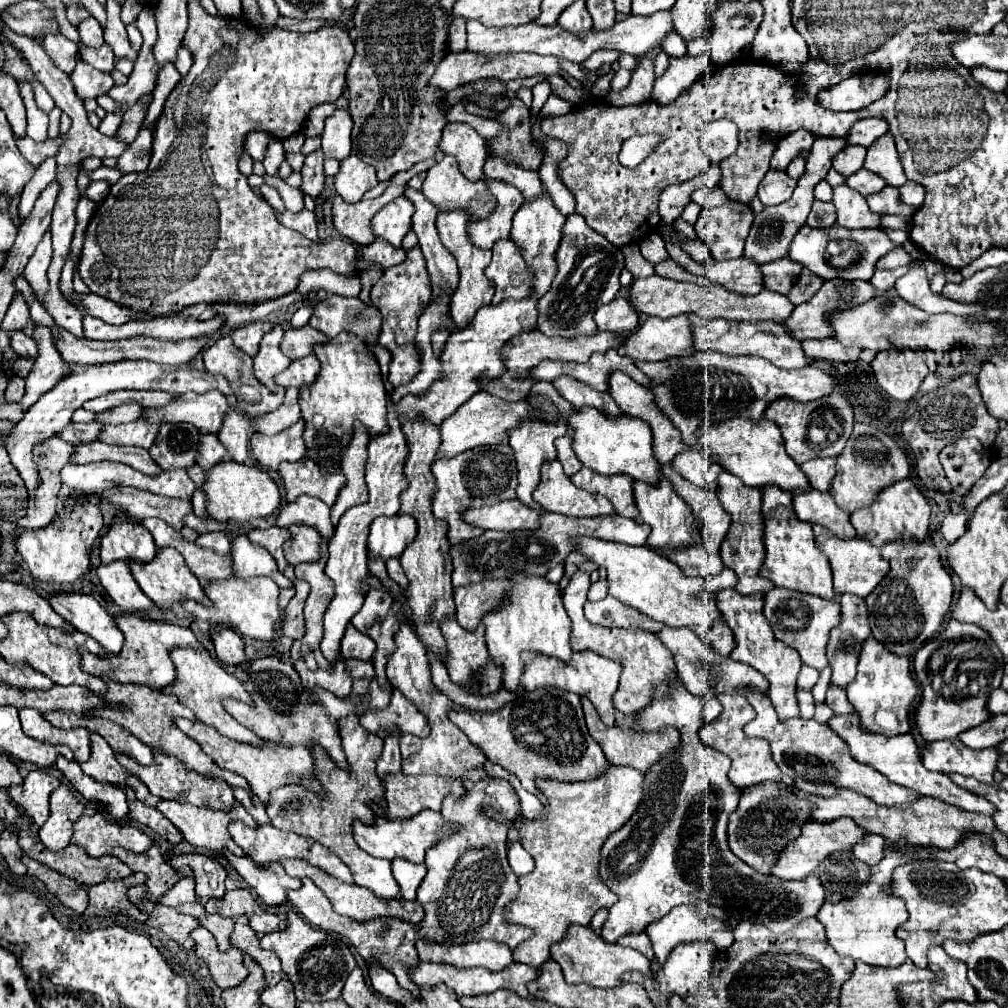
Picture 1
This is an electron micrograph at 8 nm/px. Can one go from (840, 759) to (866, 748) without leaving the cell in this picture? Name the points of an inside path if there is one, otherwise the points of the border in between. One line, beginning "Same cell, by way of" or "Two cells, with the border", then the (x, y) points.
Two cells, with the border (836, 732), (840, 738), (845, 740), (849, 753), (858, 762), (867, 764), (880, 773)

